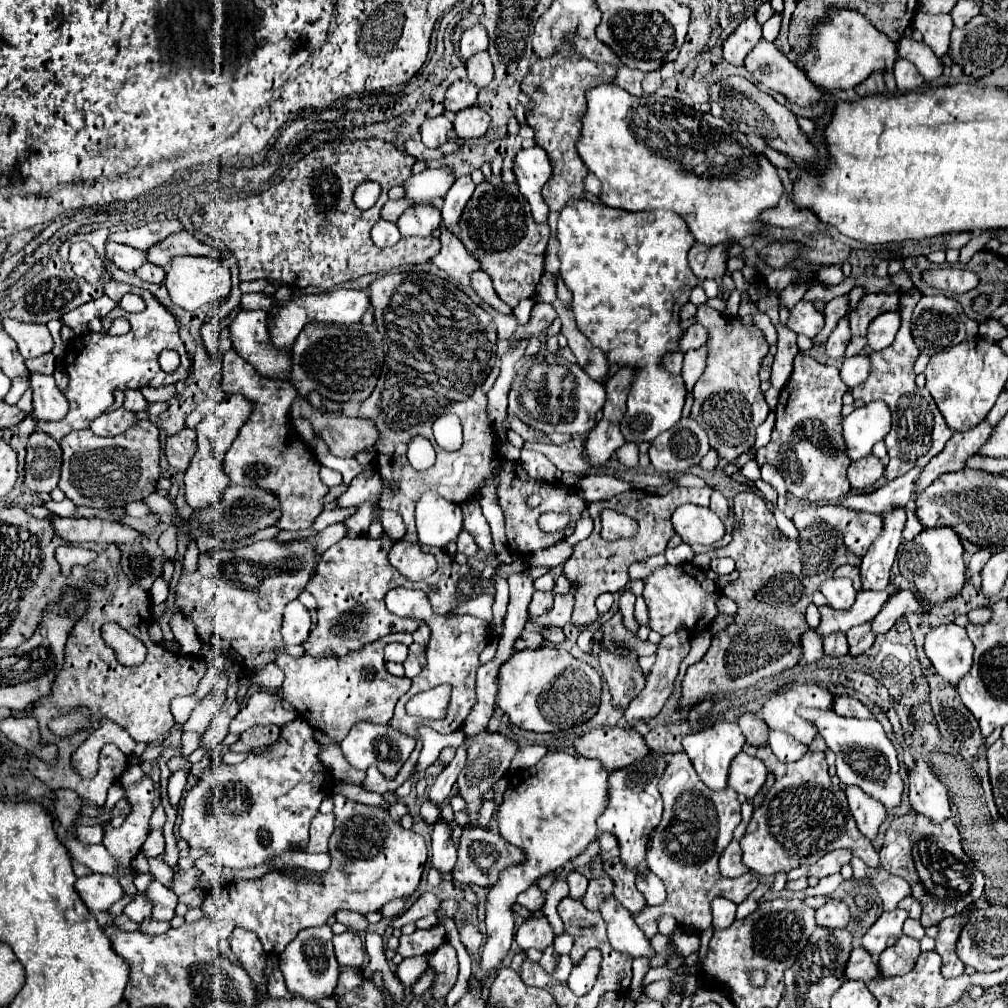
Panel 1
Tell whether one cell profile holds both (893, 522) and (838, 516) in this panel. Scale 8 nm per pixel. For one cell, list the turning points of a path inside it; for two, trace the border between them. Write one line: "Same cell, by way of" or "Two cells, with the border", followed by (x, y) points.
Two cells, with the border (862, 558), (867, 553), (872, 541), (877, 539), (881, 533), (883, 527), (881, 516)

